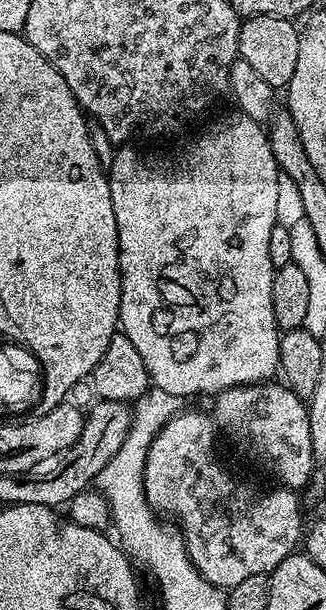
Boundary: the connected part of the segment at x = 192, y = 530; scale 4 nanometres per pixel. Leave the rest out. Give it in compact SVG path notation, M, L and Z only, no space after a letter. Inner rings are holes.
M180 410L151 442L143 471L143 487L147 502L153 508L161 509L166 503L171 503L172 509L183 518L181 531L196 571L215 587L230 589L252 575L271 574L277 565L281 565L281 561L294 554L295 545L300 544L305 529L305 519L303 521L299 513L299 499L295 496L298 494L294 490L275 485L272 491L262 491L251 483L234 479L215 456L215 435L217 428L210 414Z

